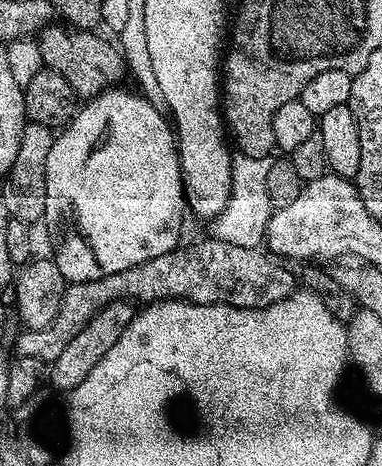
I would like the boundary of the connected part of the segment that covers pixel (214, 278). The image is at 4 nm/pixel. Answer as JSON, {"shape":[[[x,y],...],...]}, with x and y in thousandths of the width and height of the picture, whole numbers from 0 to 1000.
{"shape":[[[547,509],[531,521],[508,521],[500,530],[469,528],[419,552],[398,552],[398,560],[325,577],[301,590],[277,590],[228,607],[183,607],[136,697],[102,710],[60,708],[47,727],[45,760],[55,768],[94,770],[120,783],[139,779],[147,766],[157,766],[157,758],[168,758],[178,732],[188,732],[188,723],[199,723],[199,715],[209,715],[288,650],[348,646],[361,655],[395,655],[463,642],[490,650],[547,650],[639,663],[723,655],[772,631],[775,599],[715,562],[725,564],[675,530],[641,532]]]}

